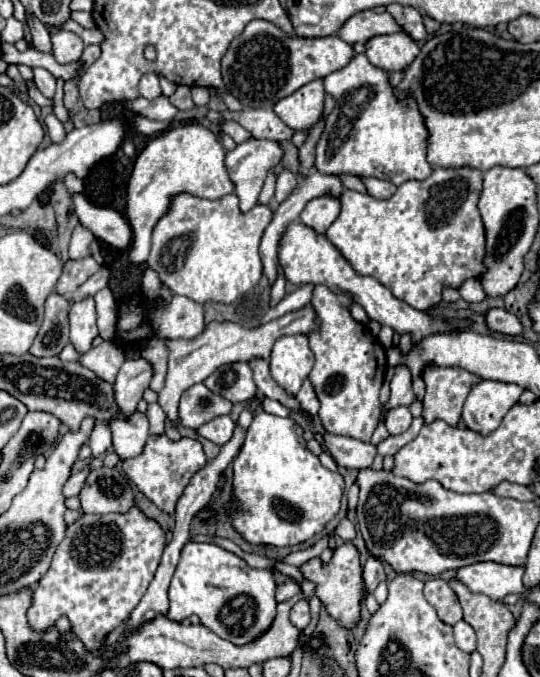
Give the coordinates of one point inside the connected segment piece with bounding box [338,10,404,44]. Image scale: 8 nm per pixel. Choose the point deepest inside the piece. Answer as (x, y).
(364, 25)

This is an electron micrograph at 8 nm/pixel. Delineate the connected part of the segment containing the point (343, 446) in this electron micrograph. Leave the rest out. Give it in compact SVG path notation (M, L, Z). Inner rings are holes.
M330 432L322 434L326 450L332 454L332 458L346 468L368 468L374 462L376 456L376 446L348 438L348 436L332 436Z

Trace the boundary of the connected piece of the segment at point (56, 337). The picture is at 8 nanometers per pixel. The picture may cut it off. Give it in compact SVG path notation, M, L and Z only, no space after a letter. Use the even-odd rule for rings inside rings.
M52 292L46 300L46 314L40 326L40 332L30 348L34 356L58 356L60 350L68 344L68 298Z

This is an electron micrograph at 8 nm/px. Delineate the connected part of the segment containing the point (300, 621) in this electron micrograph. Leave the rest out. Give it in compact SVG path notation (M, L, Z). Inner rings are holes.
M302 598L302 600L298 600L292 606L292 610L290 610L290 622L296 628L300 628L300 630L304 630L310 624L310 606L308 606L308 600Z

